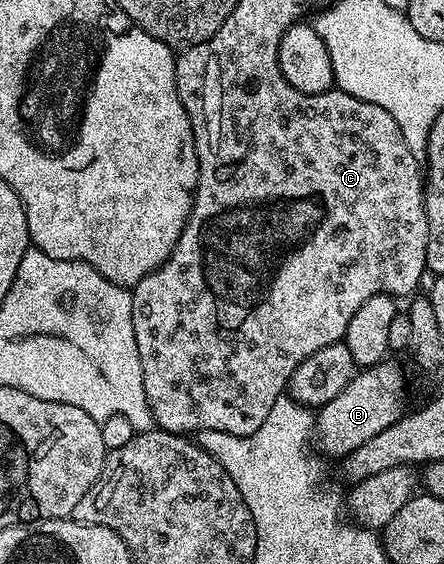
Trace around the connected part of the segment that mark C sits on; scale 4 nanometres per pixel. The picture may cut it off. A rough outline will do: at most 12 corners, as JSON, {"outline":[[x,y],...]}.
{"outline":[[176,57],[198,155],[131,286],[153,422],[249,437],[428,264],[394,115]]}

